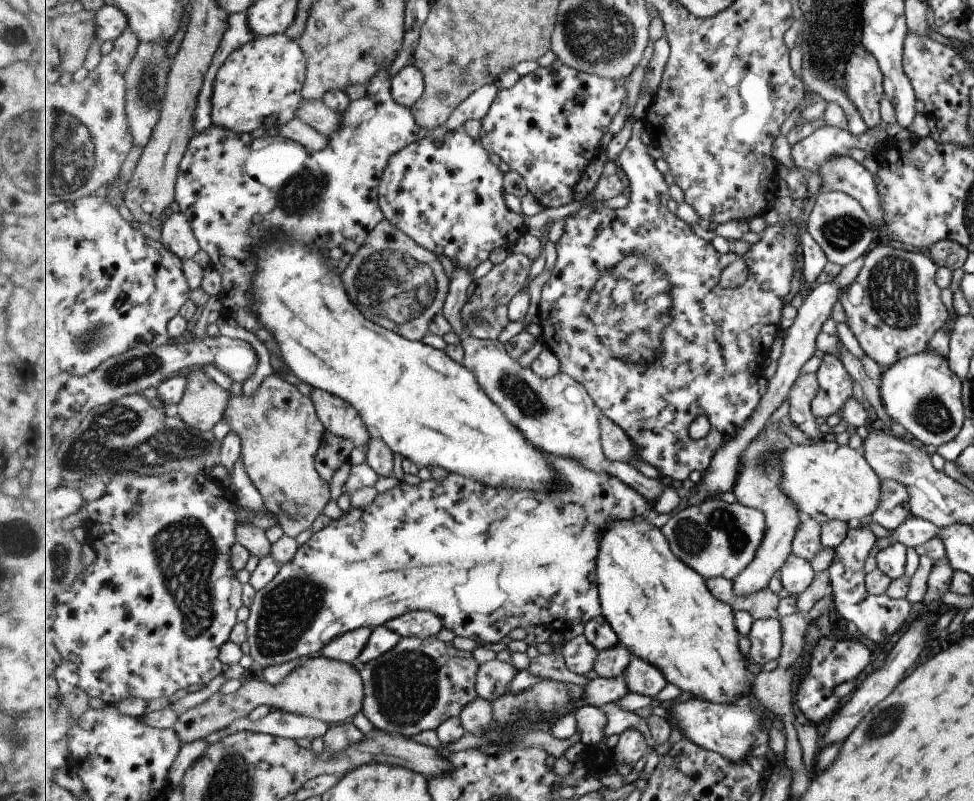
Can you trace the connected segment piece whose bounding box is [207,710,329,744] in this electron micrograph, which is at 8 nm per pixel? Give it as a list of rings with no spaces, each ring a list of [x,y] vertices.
[[[275,710],[265,716],[263,720],[259,720],[259,722],[253,722],[249,715],[241,718],[241,720],[235,720],[227,730],[221,730],[221,732],[209,735],[207,742],[208,744],[221,742],[221,740],[225,740],[231,734],[245,731],[270,734],[277,738],[293,740],[309,738],[317,740],[321,736],[324,737],[328,730],[329,724],[323,722],[323,720]]]

